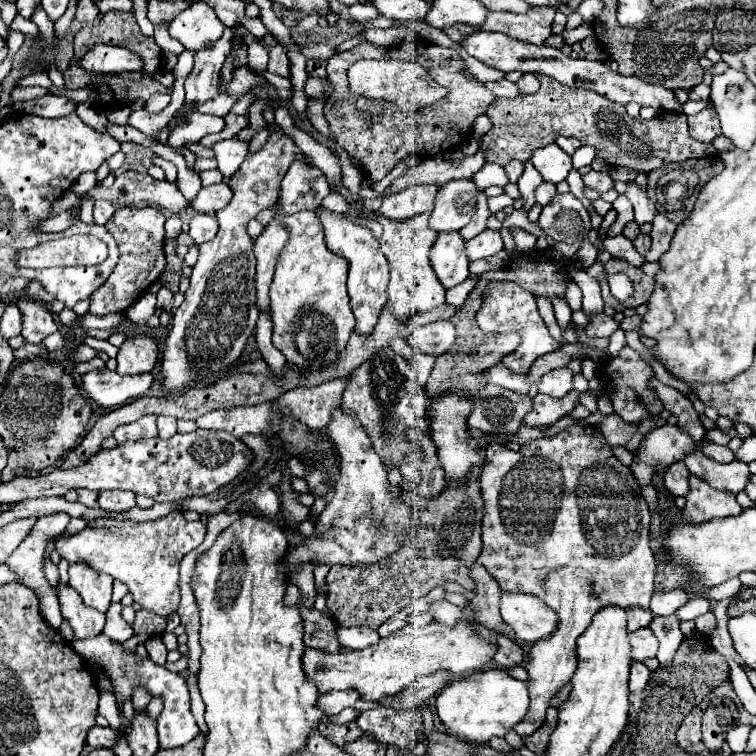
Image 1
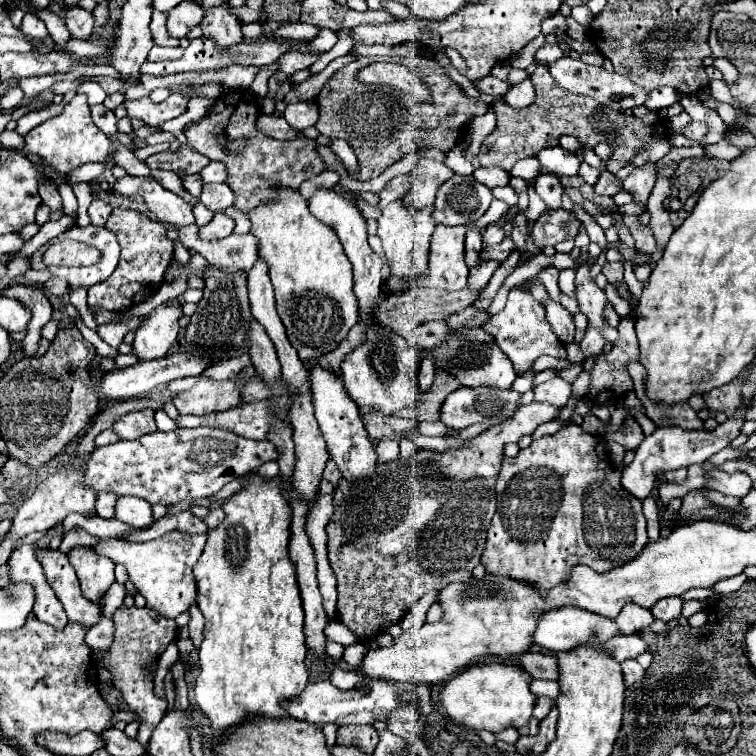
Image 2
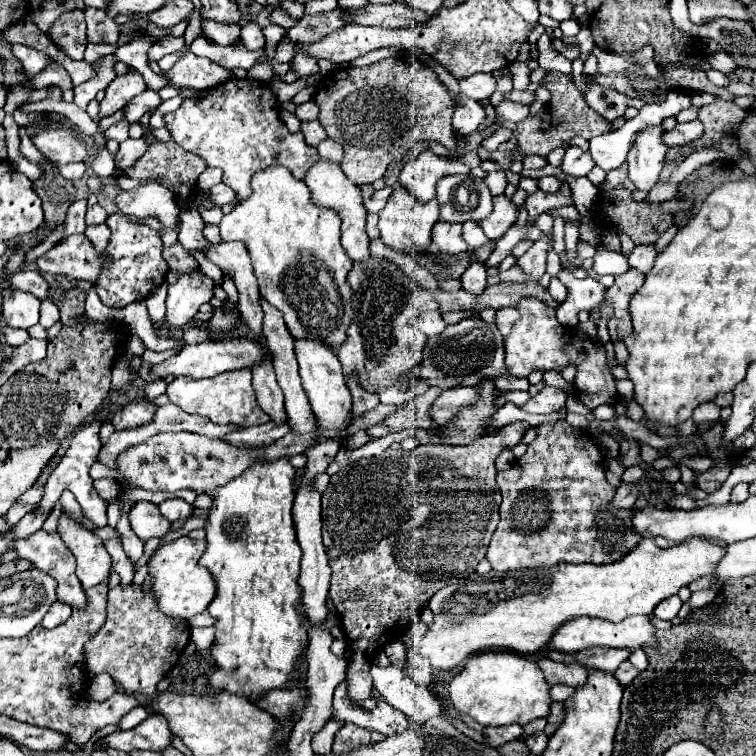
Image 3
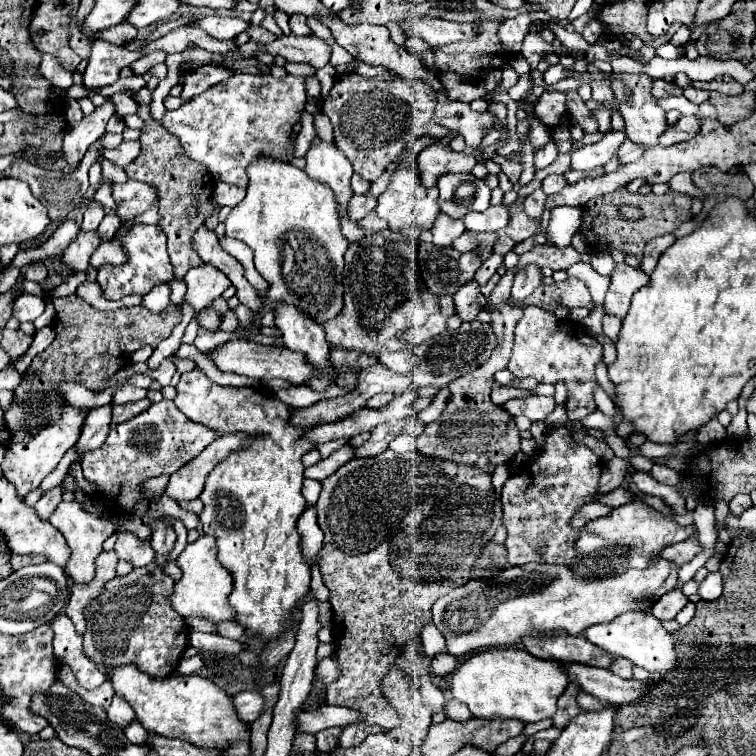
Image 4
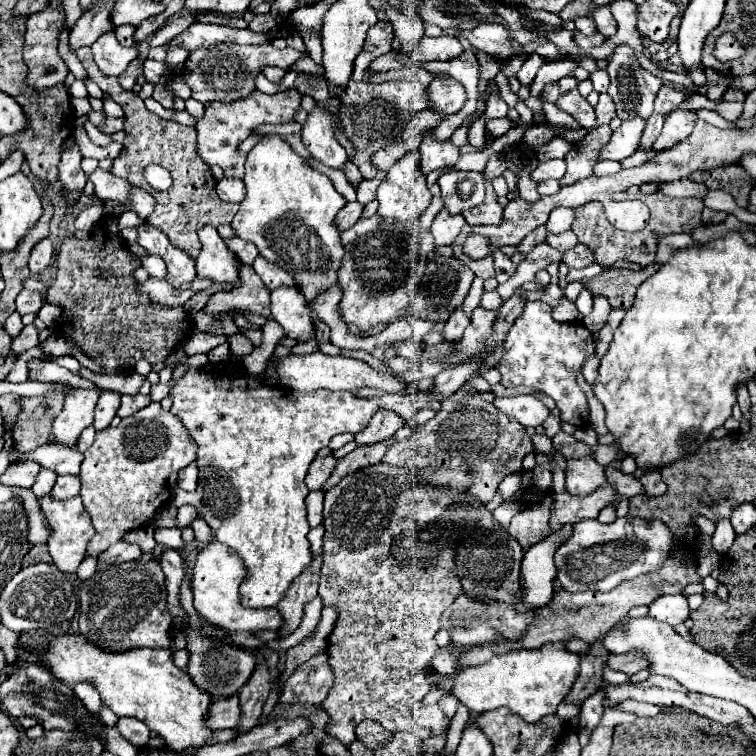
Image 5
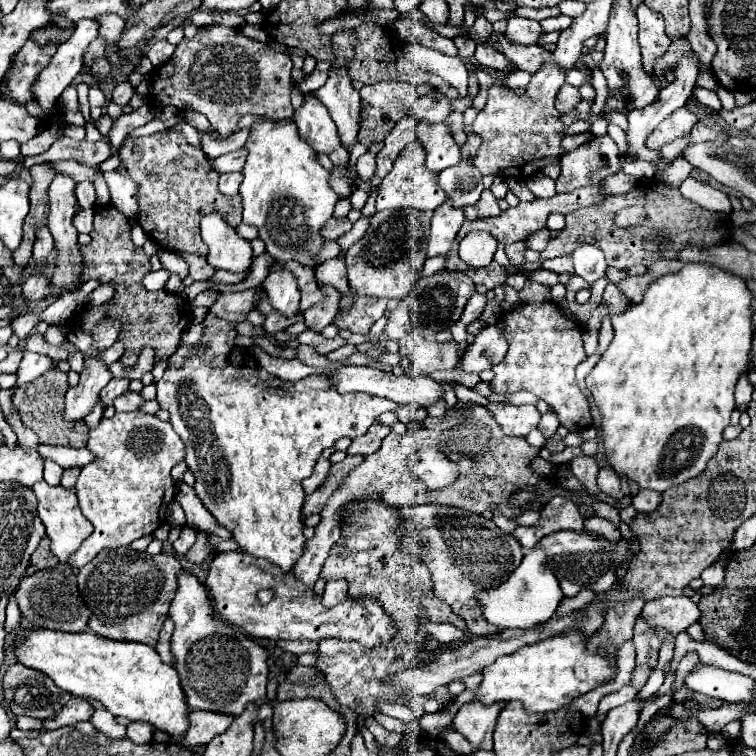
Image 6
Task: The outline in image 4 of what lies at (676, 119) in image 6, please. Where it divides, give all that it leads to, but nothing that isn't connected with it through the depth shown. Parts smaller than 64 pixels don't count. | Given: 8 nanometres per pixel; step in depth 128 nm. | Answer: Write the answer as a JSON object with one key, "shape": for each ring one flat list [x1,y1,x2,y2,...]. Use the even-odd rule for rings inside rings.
{"shape":[[682,116,674,126,666,128,666,132,660,136,660,146,672,146,678,142,686,142,700,130,696,116]]}

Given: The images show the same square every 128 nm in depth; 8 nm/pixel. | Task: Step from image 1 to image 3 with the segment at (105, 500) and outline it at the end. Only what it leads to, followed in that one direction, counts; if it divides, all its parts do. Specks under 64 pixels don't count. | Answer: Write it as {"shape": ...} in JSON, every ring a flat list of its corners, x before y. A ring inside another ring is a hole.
{"shape":[[144,500,134,502,134,506,128,512,128,520,130,520,132,532,142,540,148,540,154,536,162,538,170,528,170,522,160,514,158,506]]}

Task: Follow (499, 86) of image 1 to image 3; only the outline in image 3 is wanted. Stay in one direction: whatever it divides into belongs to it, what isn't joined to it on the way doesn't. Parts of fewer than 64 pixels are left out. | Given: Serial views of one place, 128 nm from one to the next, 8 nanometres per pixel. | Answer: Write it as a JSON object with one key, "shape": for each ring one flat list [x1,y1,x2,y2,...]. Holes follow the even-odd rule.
{"shape":[[476,74,460,80,460,90,474,98,474,100,486,100,496,92,496,78,492,74]]}

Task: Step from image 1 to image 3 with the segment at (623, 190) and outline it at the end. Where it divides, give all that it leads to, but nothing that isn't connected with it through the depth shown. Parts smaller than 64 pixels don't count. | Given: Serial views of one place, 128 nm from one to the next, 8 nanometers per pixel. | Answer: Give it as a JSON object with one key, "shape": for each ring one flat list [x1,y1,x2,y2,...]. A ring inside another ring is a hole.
{"shape":[[652,126,638,132,638,138,628,152,628,178,636,184,638,190,650,192,658,182,658,174,664,166,664,154,668,146,660,142,662,126]]}

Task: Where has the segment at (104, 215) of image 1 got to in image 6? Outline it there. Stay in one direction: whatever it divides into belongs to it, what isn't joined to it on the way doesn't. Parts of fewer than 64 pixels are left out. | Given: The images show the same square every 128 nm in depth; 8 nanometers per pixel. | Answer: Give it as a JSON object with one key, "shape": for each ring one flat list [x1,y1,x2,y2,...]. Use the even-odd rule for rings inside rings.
{"shape":[[88,208,88,210,78,210,76,216,74,216,74,228,78,232,90,232,92,230,92,218,94,218,94,208]]}

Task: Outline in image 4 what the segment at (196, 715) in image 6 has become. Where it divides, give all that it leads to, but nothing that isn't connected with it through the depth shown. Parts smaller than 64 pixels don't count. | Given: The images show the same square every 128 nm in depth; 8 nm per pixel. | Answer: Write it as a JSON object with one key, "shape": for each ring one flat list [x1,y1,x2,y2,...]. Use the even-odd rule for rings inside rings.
{"shape":[[250,690,250,692,238,692,234,698,234,706,238,716,244,722,254,722,258,720,258,716,264,710,264,696,258,690]]}

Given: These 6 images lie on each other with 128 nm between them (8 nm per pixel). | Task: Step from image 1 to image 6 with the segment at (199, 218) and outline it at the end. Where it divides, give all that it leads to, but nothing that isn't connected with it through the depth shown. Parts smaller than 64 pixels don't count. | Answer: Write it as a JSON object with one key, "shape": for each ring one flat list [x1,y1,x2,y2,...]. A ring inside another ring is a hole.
{"shape":[[288,120,254,124,246,148,248,158,240,186,244,222,258,228,258,238,266,244,270,256,290,258,302,266,316,268,316,256,326,242,320,236,320,228,334,214,340,200,328,186,330,174,316,162,316,152,300,140,296,124]]}

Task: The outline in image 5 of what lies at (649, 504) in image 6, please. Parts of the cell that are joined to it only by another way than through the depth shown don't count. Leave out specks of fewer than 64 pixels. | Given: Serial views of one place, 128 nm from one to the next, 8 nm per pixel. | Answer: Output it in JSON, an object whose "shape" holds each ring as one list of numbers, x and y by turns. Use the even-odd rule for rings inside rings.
{"shape":[[646,472,646,474,640,478,640,482,644,484,646,494,650,494,650,496,660,496,660,494,666,492,666,484,664,484,660,472]]}

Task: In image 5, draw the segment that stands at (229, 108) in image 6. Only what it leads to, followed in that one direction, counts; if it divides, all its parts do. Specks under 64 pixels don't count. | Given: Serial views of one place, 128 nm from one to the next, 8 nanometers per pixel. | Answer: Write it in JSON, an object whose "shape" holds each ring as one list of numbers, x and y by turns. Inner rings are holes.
{"shape":[[270,42,266,44,254,44,254,46,226,46,226,44,218,44,212,48,200,48,196,52,192,52,184,64,184,82,192,88,192,98,200,100,202,104,212,102,212,100,238,100,242,96,246,96,248,92,252,92,254,86,254,76,256,72,260,72,262,66,270,64,270,66,280,66,280,68,288,68,290,64,294,64,298,58,308,56,308,52,300,52,294,50,290,46,278,50,274,48]]}

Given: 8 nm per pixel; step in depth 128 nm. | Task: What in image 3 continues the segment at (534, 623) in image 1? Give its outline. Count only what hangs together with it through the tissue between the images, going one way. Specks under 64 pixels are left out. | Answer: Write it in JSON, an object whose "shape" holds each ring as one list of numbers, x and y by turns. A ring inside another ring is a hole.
{"shape":[[578,616,578,618,572,618,572,620,560,624,560,628,556,628,556,632,552,634,548,644,554,650,558,650,558,652,574,654,578,650,592,648,592,646,610,646,610,648,630,648,630,650,636,650,636,648,642,648,644,644,654,646,656,638,654,638,654,628,652,628,648,616,630,616,630,618,626,618,622,622,616,622,616,624,608,622,608,620,602,620,602,618]]}

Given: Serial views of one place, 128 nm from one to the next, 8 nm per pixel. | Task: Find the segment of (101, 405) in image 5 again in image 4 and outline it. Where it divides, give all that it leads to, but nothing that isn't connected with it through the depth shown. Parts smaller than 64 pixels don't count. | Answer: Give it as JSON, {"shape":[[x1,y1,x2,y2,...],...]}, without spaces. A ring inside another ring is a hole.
{"shape":[[102,406,102,408,94,408,90,410,86,422,84,422,84,428,80,432,80,438,76,442,76,452,78,452,78,458,76,462,84,460,86,452,92,452,96,448,100,448,108,436,108,430,110,430,110,416,112,416,112,406]]}

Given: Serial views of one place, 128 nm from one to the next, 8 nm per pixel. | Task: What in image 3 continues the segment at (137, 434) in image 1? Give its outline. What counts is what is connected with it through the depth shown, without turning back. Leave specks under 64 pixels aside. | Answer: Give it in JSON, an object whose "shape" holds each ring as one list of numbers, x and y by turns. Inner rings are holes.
{"shape":[[132,402,126,408,122,408,114,418,112,424,116,430,120,428,138,428,140,424,146,424,148,420,152,420,152,416,156,414,156,404,154,402]]}

